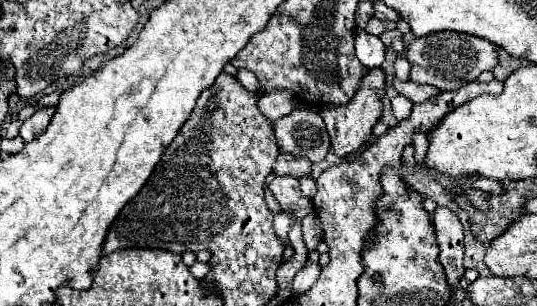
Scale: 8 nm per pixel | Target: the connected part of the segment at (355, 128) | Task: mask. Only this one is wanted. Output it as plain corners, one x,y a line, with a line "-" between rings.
371,70
363,82
359,92
353,96
353,100
345,106
325,106
323,108
323,120
327,124
327,132
331,136
331,148
339,150
339,158
347,158
349,154
357,152
367,138
371,136
371,130
375,122
381,118
381,98
383,98
383,86
385,86
385,74
383,70

